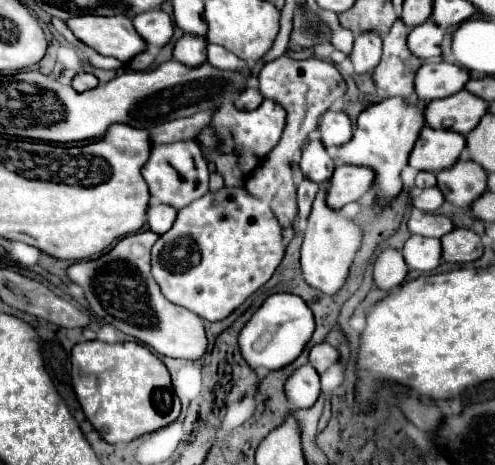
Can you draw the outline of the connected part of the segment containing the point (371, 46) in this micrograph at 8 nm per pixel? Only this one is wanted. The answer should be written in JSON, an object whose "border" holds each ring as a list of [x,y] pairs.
{"border":[[[365,32],[355,38],[355,46],[351,52],[351,62],[355,74],[373,72],[381,60],[381,36],[375,32]]]}

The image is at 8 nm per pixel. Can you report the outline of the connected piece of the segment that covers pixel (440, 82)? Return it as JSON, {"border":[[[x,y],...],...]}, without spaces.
{"border":[[[439,62],[439,64],[423,64],[415,78],[415,92],[419,100],[431,102],[435,98],[447,98],[465,88],[469,80],[469,72],[461,66]]]}

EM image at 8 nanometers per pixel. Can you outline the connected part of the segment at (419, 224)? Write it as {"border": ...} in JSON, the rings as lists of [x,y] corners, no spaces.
{"border":[[[441,212],[413,214],[407,224],[409,224],[411,234],[419,234],[419,236],[427,236],[427,238],[441,238],[453,230],[453,222],[447,216],[443,216]]]}

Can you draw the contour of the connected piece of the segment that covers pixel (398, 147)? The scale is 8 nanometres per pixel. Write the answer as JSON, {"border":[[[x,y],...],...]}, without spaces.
{"border":[[[399,96],[371,104],[359,114],[353,138],[339,148],[339,158],[345,164],[375,168],[377,180],[371,194],[379,198],[379,204],[385,204],[387,198],[395,198],[401,192],[403,184],[399,174],[407,166],[409,152],[413,150],[413,144],[419,138],[421,128],[425,126],[423,110],[425,104],[411,104],[407,98],[399,98]]]}

